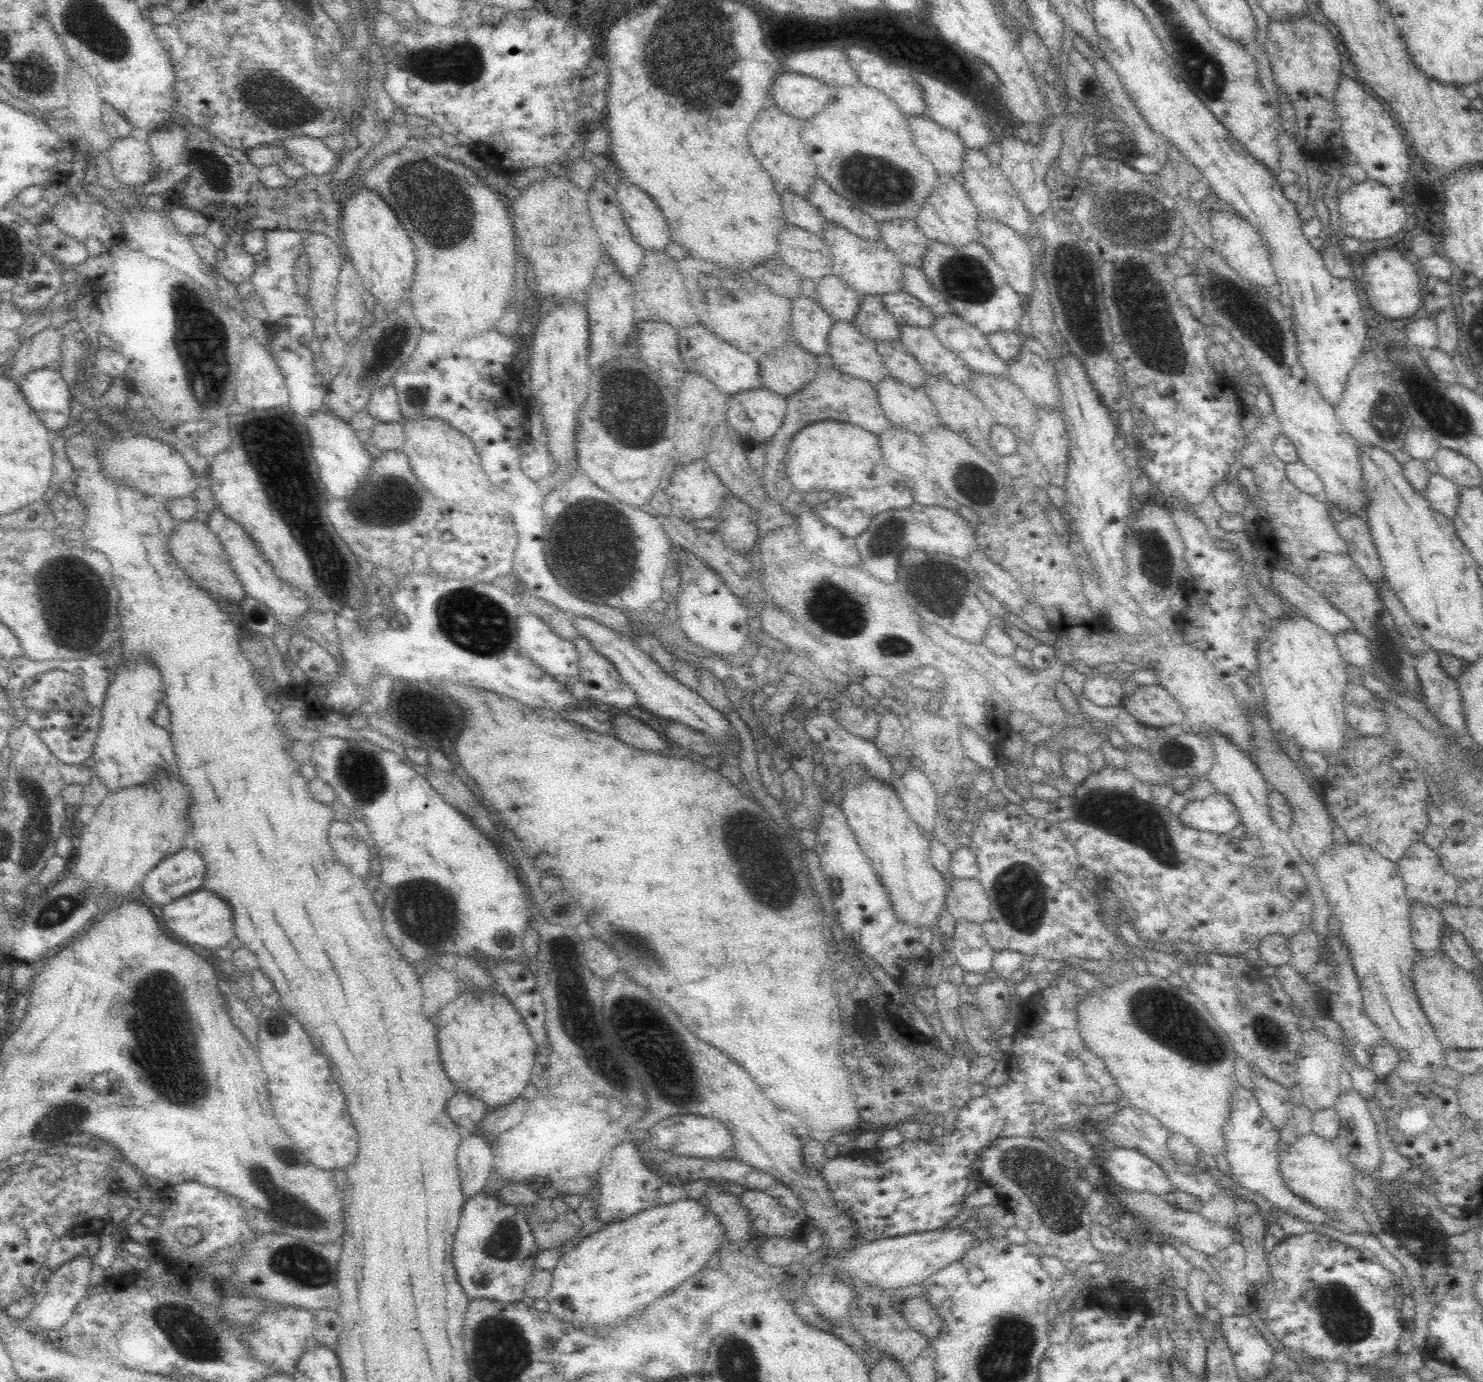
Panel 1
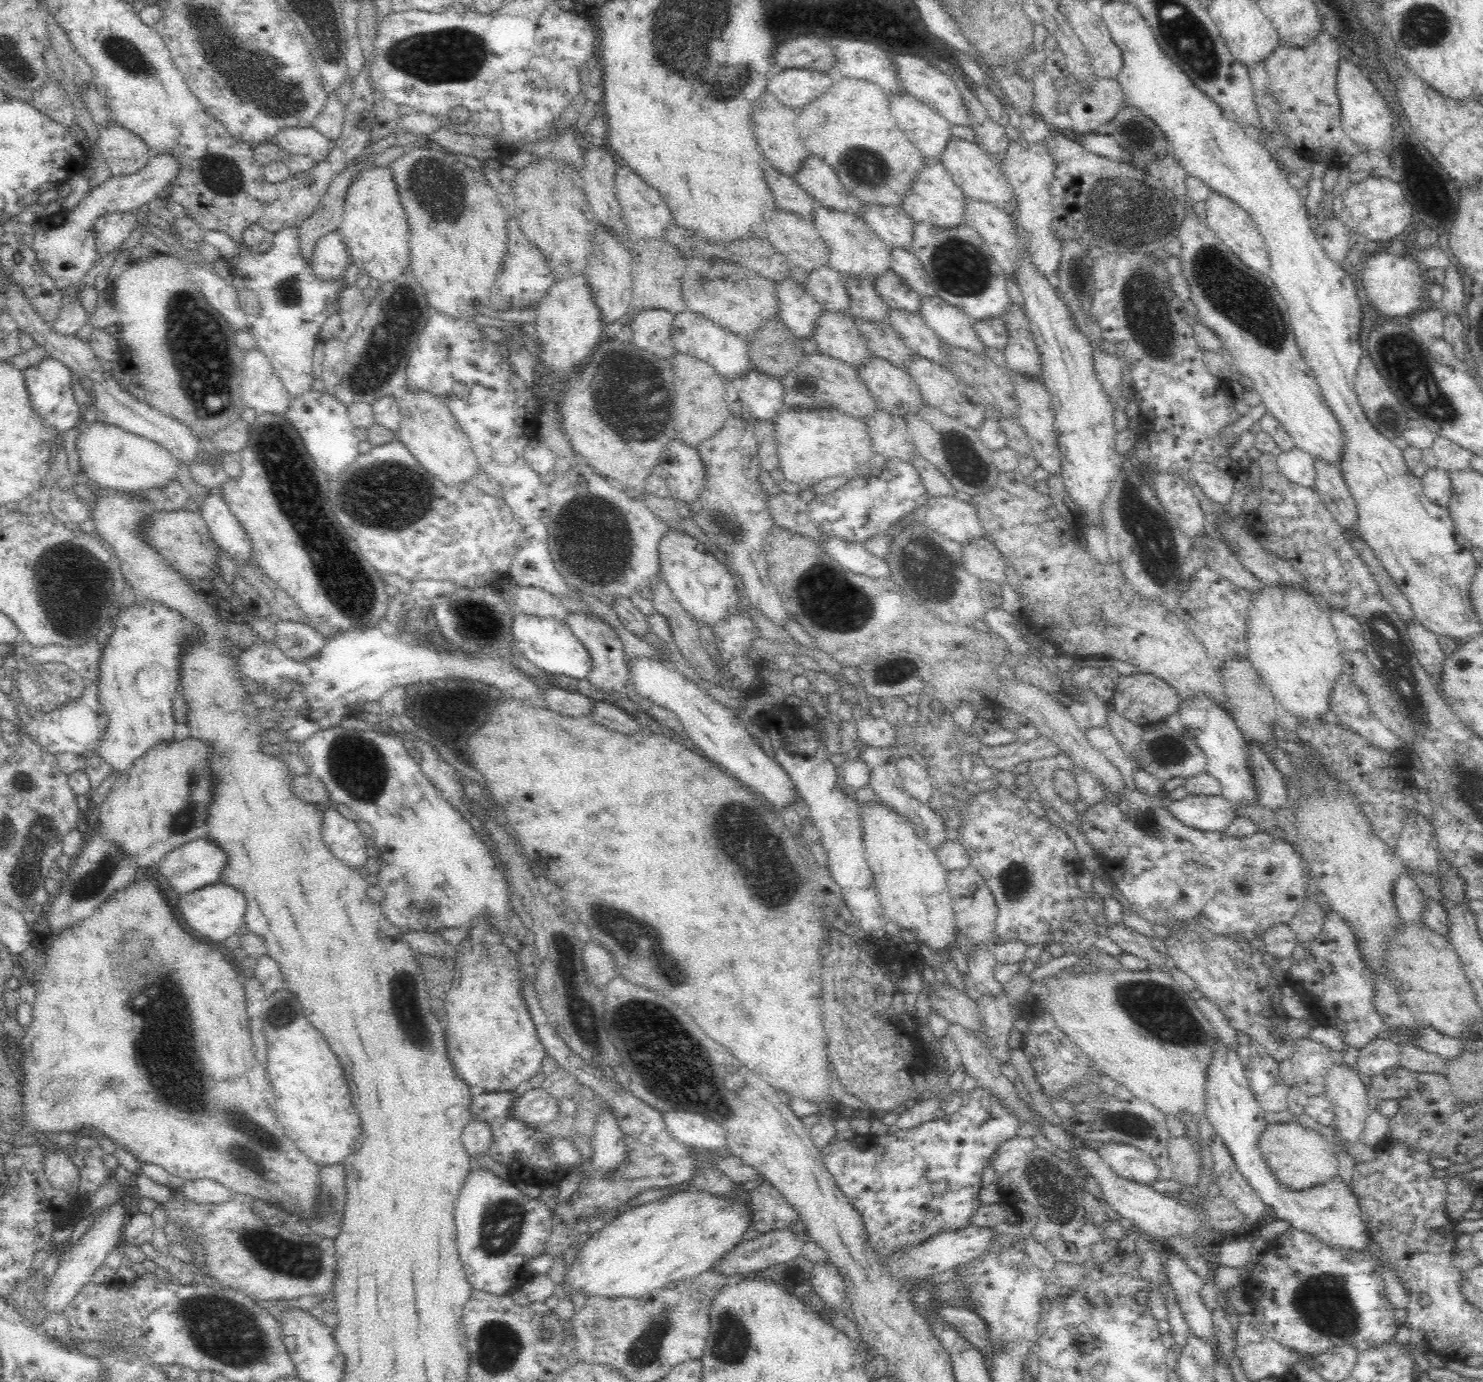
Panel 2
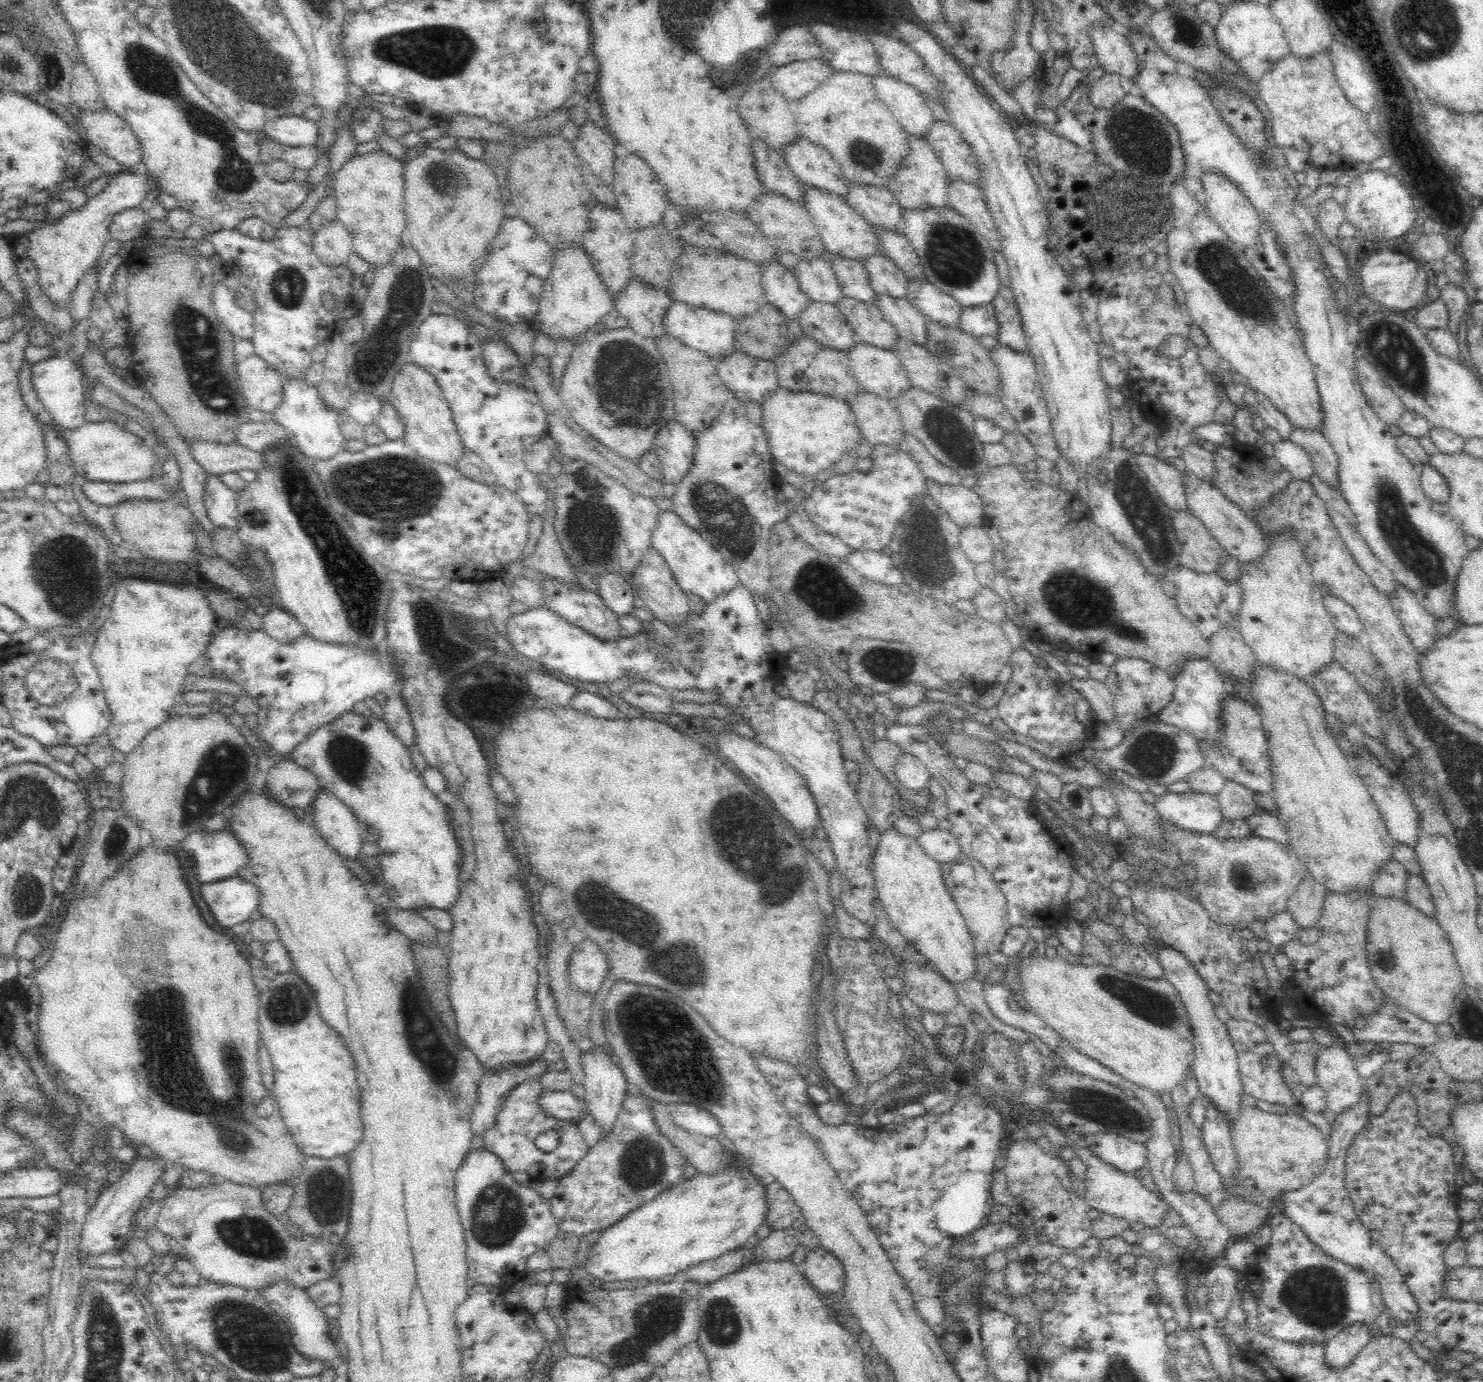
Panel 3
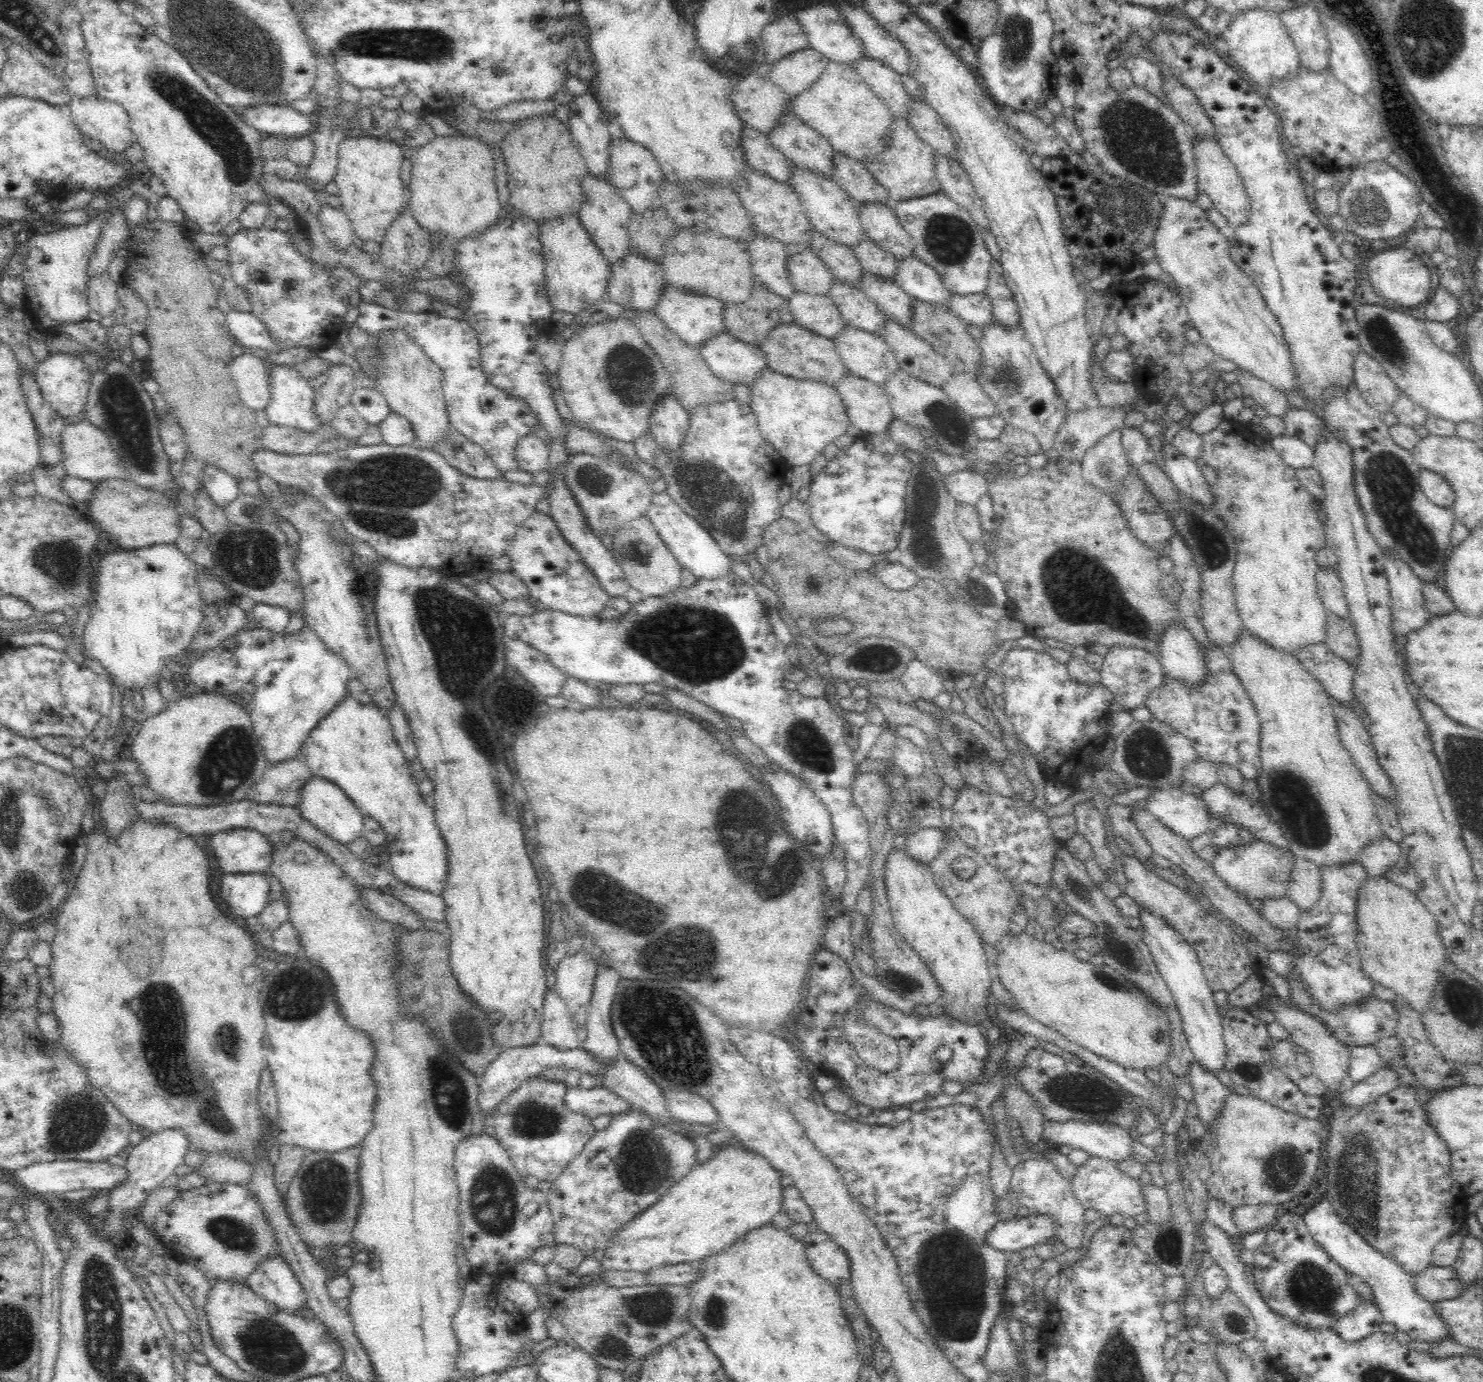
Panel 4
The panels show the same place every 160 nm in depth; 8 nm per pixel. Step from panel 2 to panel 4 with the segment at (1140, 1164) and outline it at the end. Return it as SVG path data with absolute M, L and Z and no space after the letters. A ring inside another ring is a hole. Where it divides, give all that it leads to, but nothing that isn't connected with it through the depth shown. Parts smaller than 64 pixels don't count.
M1044 1120L1043 1136L1047 1143L1051 1143L1054 1147L1068 1145L1072 1149L1084 1150L1091 1156L1091 1159L1100 1157L1114 1163L1122 1162L1123 1160L1133 1159L1134 1148L1133 1138L1126 1129L1110 1123L1099 1122L1054 1122Z

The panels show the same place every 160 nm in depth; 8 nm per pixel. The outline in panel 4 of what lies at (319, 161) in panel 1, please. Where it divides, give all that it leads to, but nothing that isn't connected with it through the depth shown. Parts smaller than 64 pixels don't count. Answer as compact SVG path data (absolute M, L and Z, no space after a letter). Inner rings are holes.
M258 105L242 109L244 122L265 136L283 136L300 139L310 135L311 119L289 105Z

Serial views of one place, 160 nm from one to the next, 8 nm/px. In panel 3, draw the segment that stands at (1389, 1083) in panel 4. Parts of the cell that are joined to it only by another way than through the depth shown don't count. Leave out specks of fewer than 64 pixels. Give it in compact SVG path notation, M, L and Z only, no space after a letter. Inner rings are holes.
M1364 1091L1356 1106L1336 1115L1335 1121L1332 1122L1332 1131L1328 1139L1328 1164L1324 1172L1310 1184L1301 1186L1298 1190L1280 1192L1278 1197L1282 1201L1283 1214L1298 1225L1316 1246L1332 1258L1364 1271L1370 1279L1374 1278L1378 1282L1377 1290L1381 1304L1387 1306L1390 1316L1404 1322L1416 1316L1416 1301L1412 1298L1404 1275L1380 1245L1372 1240L1372 1235L1362 1224L1345 1185L1347 1151L1355 1136L1364 1129L1369 1117L1368 1097Z

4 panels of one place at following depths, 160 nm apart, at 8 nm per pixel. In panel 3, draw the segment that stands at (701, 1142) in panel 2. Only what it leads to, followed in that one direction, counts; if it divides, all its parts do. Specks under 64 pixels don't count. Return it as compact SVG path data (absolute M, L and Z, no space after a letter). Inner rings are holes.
M666 1103L664 1108L676 1125L692 1134L710 1138L718 1138L722 1134L716 1117L704 1109L686 1103Z

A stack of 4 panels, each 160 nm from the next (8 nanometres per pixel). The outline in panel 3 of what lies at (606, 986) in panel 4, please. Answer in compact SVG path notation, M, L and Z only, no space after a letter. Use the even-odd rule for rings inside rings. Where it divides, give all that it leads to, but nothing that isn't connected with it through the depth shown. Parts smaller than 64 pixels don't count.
M596 1045L588 1054L582 1055L581 1067L585 1074L582 1086L585 1088L585 1100L588 1105L586 1113L590 1114L595 1123L602 1128L600 1133L602 1138L611 1132L617 1116L622 1114L621 1104L628 1084L617 1061L610 1058L600 1046Z

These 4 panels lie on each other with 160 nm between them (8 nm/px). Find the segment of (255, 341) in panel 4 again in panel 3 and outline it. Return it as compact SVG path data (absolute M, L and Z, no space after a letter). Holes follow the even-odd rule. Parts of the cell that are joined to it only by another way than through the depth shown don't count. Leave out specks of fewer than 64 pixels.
M213 283L210 290L210 298L218 316L228 327L233 336L249 340L254 334L253 314L244 311L234 300L233 290L223 283Z

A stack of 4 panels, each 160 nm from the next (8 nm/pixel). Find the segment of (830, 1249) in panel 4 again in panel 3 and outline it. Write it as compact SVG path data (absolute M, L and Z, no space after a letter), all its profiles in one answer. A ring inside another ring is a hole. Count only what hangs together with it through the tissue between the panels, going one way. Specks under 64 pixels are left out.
M820 1246L807 1253L801 1271L820 1294L843 1290L844 1267L832 1253Z

